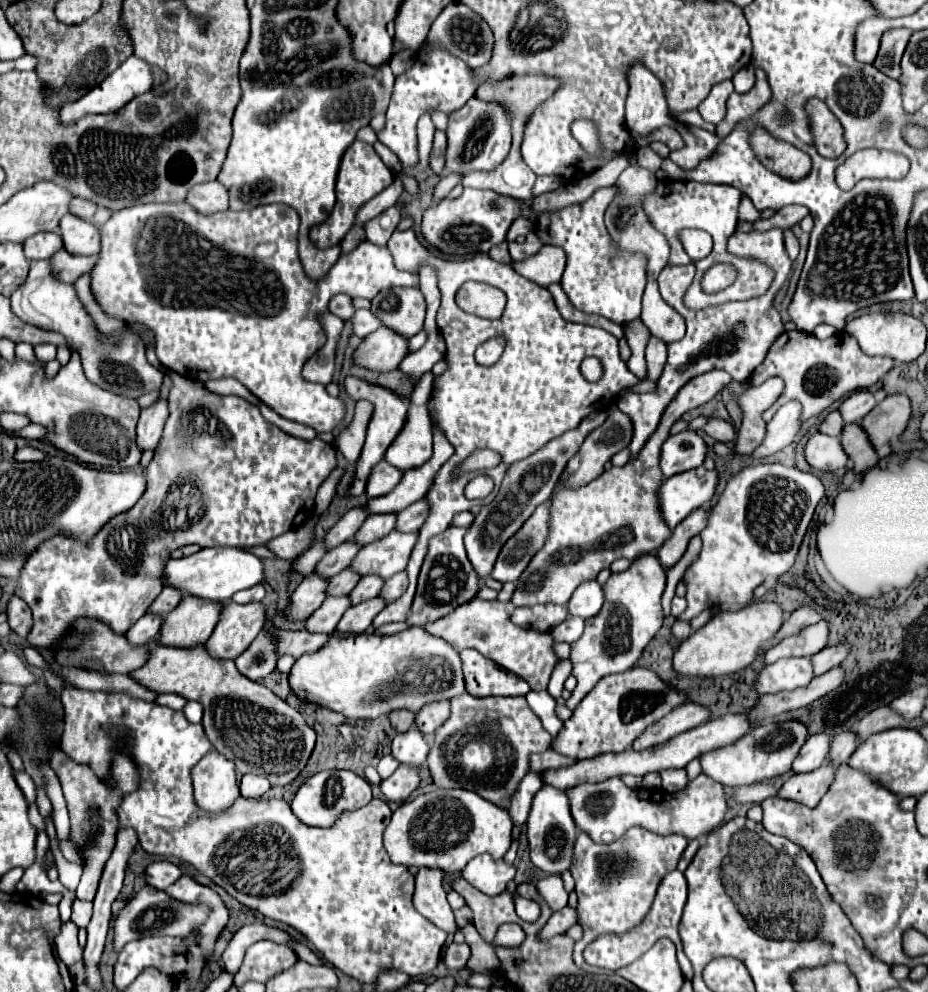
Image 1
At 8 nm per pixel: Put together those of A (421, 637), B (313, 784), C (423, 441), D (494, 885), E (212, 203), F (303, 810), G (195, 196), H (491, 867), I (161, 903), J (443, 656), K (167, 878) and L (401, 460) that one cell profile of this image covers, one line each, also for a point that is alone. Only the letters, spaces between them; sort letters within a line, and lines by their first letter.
A J
B F
C L
D H
E G
I
K

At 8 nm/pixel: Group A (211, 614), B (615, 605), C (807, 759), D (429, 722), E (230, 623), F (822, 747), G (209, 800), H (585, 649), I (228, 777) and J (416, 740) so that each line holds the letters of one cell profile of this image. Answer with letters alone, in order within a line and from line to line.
A
B H
C F
D
E
G I
J

